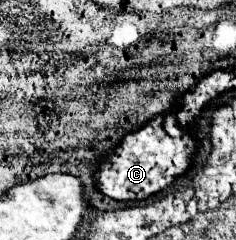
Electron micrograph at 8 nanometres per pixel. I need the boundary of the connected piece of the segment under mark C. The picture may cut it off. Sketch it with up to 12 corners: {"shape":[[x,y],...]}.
{"shape":[[160,116],[108,154],[100,192],[146,200],[190,170],[198,138]]}

